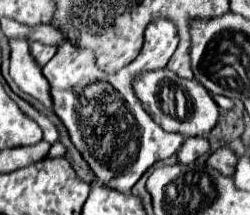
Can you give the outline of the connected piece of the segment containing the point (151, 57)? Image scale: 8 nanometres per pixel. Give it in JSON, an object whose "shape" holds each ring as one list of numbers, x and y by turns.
{"shape":[[155,18,145,30,145,44,137,60,121,68,115,74,105,74,89,48,79,48,69,40,59,44,57,54,43,66,43,76,51,86,51,100,55,114,69,130,73,144,89,162,95,178,105,186,119,192,131,192,133,184,151,168,157,160,165,160,183,144,183,136,165,132,143,110,139,98,133,94,133,76,143,70,155,70,167,66,179,44,177,26,169,18]]}

